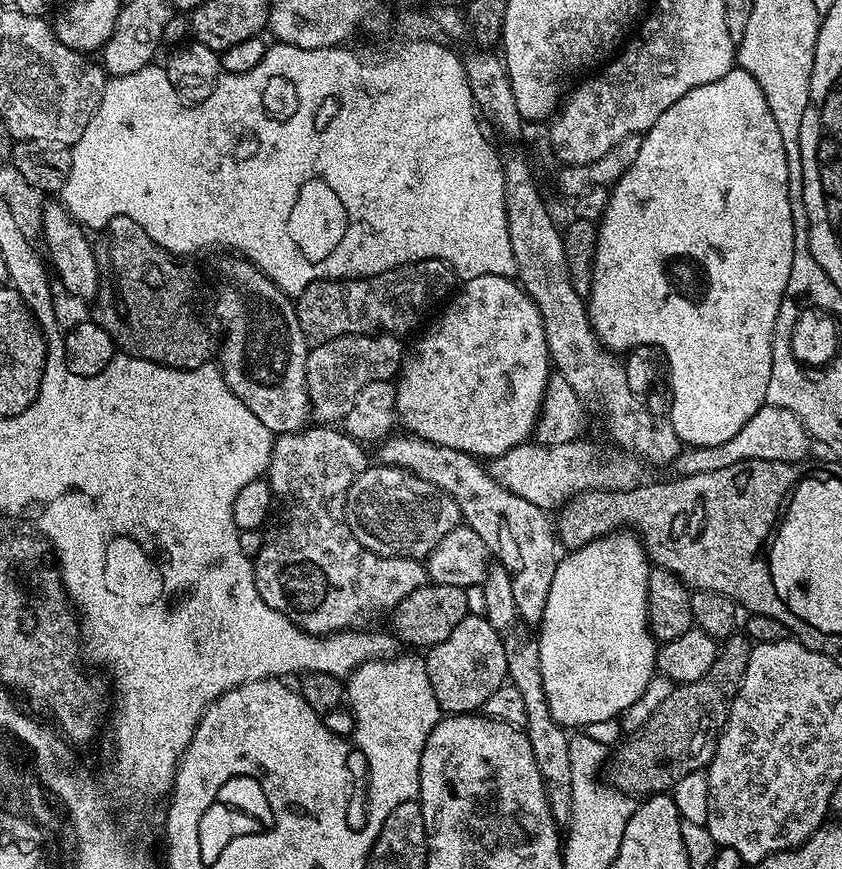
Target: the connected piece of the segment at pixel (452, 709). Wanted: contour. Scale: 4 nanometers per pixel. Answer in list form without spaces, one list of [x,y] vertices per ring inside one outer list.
[[[469,614],[450,630],[446,642],[427,649],[423,657],[426,674],[430,674],[430,686],[434,686],[434,698],[444,714],[476,714],[483,709],[486,698],[508,680],[504,637],[490,626],[482,614]]]

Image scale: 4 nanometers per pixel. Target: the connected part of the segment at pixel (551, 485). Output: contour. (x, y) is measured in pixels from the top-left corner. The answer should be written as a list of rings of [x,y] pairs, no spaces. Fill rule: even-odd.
[[[583,439],[549,448],[525,442],[506,450],[506,454],[491,457],[487,470],[506,490],[526,498],[526,502],[534,502],[534,506],[552,510],[583,492],[624,492],[641,483],[641,461],[635,455],[615,451],[603,452]]]

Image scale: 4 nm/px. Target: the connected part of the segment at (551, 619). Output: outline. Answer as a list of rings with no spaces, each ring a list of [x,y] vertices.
[[[617,530],[608,536],[598,538],[581,548],[573,548],[567,553],[568,557],[561,559],[554,570],[554,582],[550,590],[550,598],[546,598],[546,610],[544,618],[538,625],[538,641],[541,652],[542,685],[545,686],[546,702],[549,704],[550,714],[563,725],[565,729],[576,730],[581,726],[592,724],[595,720],[615,720],[619,718],[646,690],[649,679],[657,675],[656,654],[658,641],[652,637],[648,630],[648,574],[650,561],[648,553],[644,551],[643,544],[634,538],[633,533],[628,530]]]

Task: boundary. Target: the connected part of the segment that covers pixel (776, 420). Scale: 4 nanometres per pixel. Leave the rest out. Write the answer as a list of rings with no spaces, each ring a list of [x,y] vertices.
[[[765,403],[758,414],[754,414],[754,418],[750,418],[750,422],[746,422],[746,426],[742,426],[742,430],[738,430],[738,434],[734,434],[734,438],[727,442],[718,446],[685,447],[674,461],[674,468],[677,468],[680,476],[698,474],[707,478],[710,470],[723,470],[726,466],[734,466],[734,462],[743,460],[798,463],[809,459],[808,444],[810,445],[810,437],[799,418],[790,410]]]

